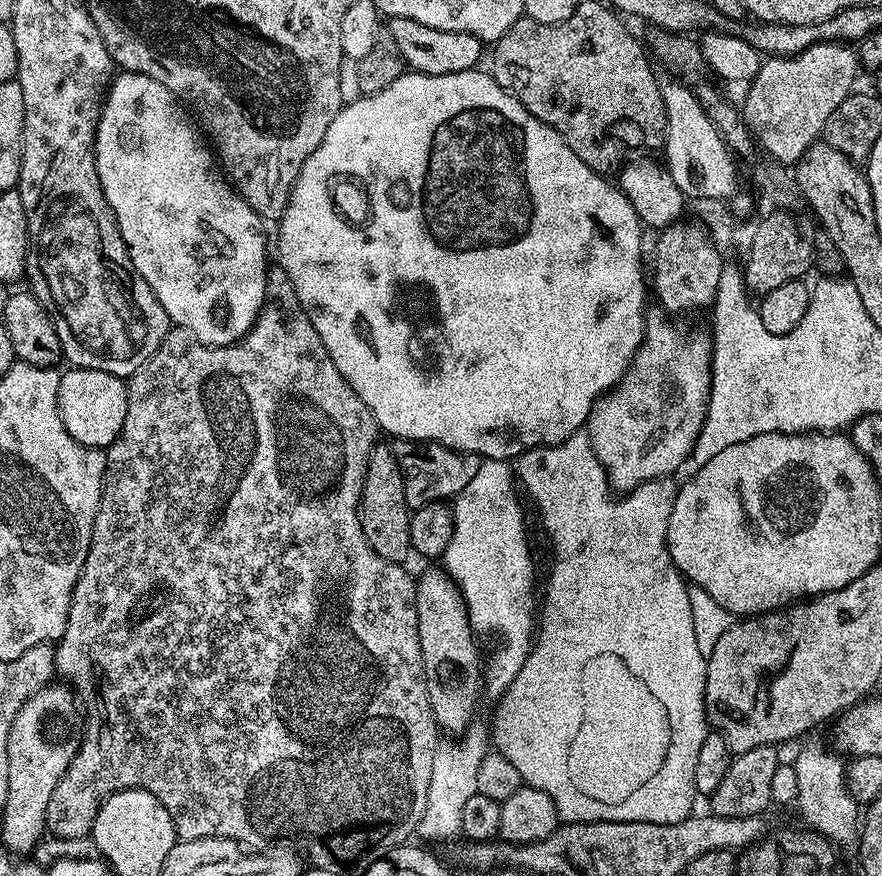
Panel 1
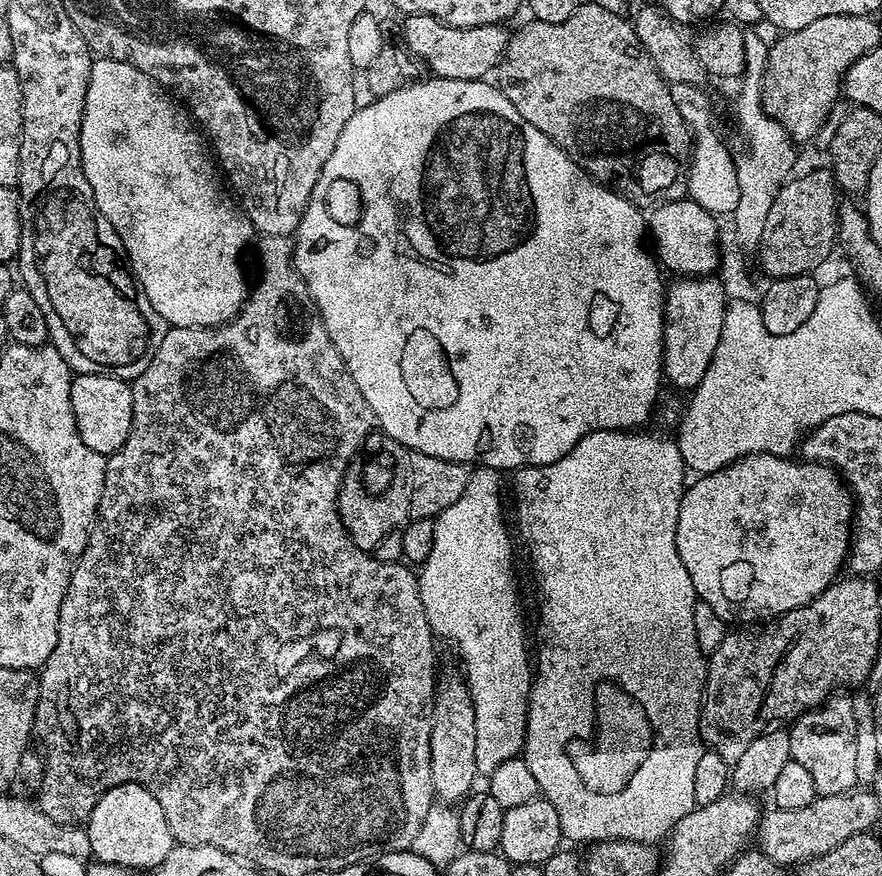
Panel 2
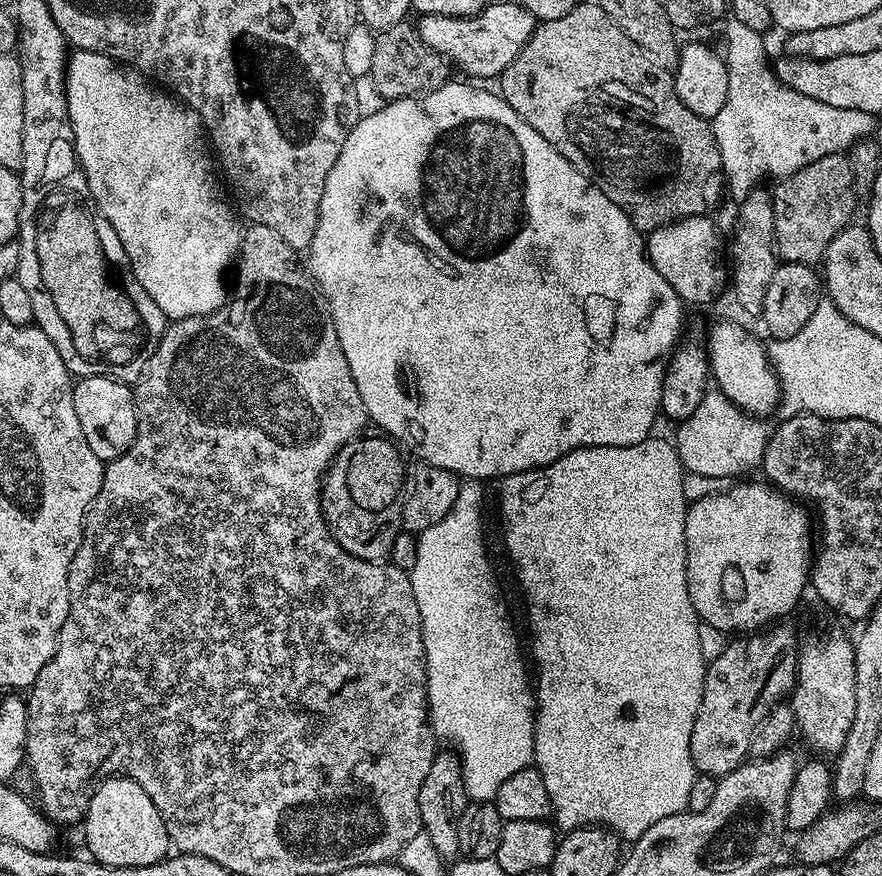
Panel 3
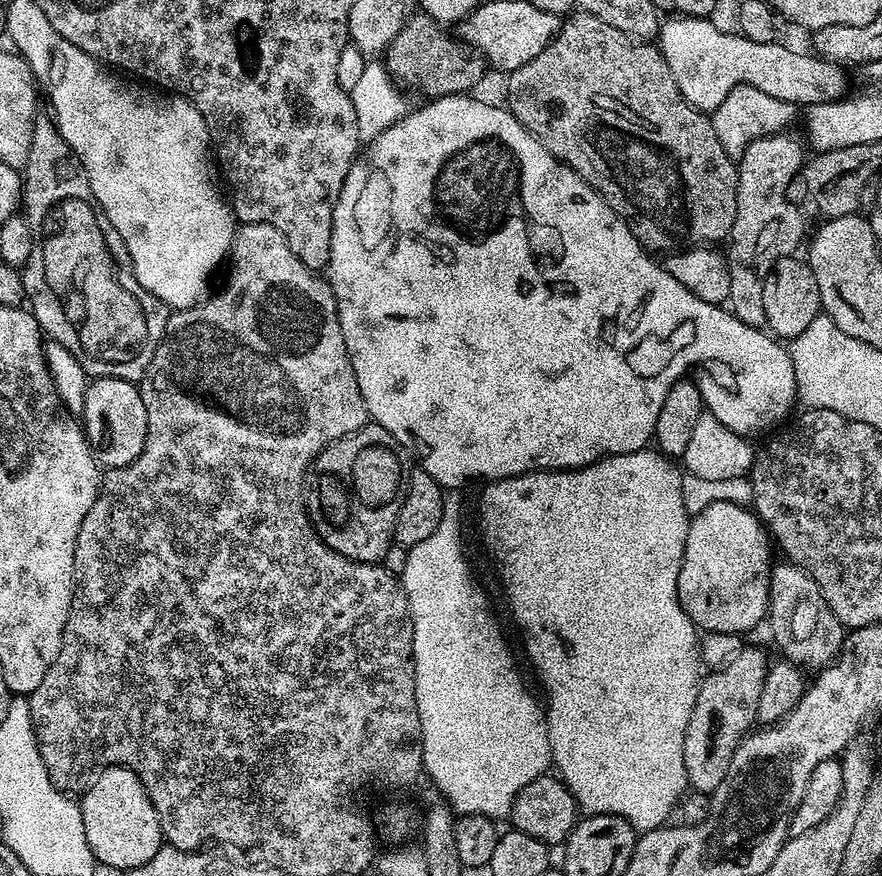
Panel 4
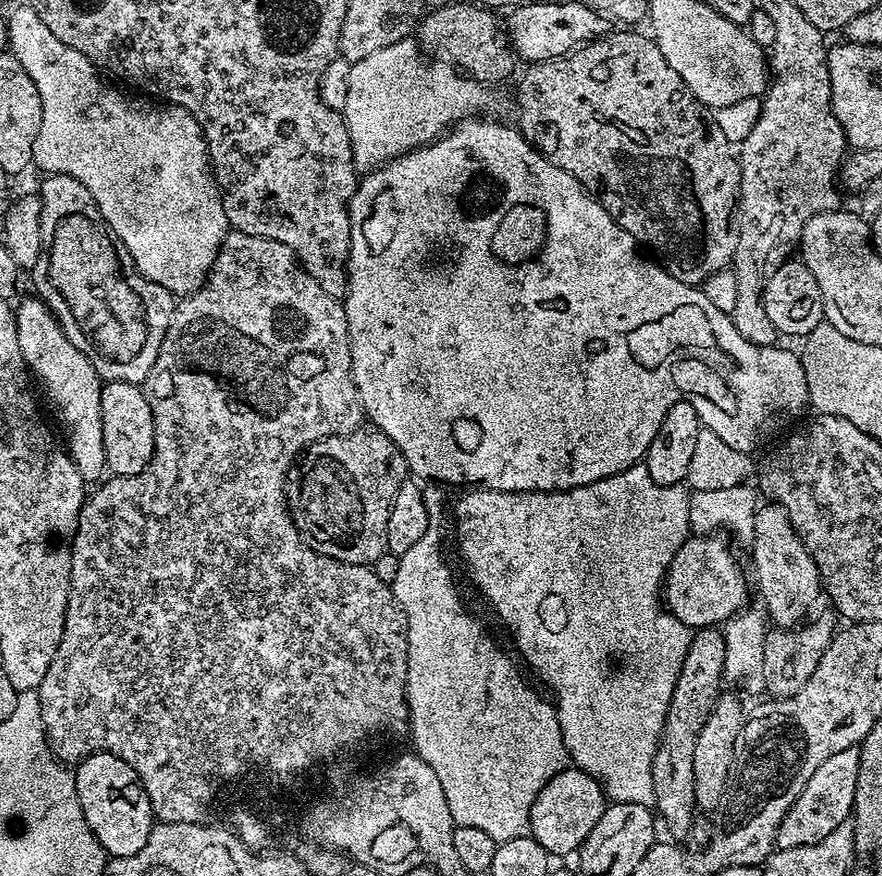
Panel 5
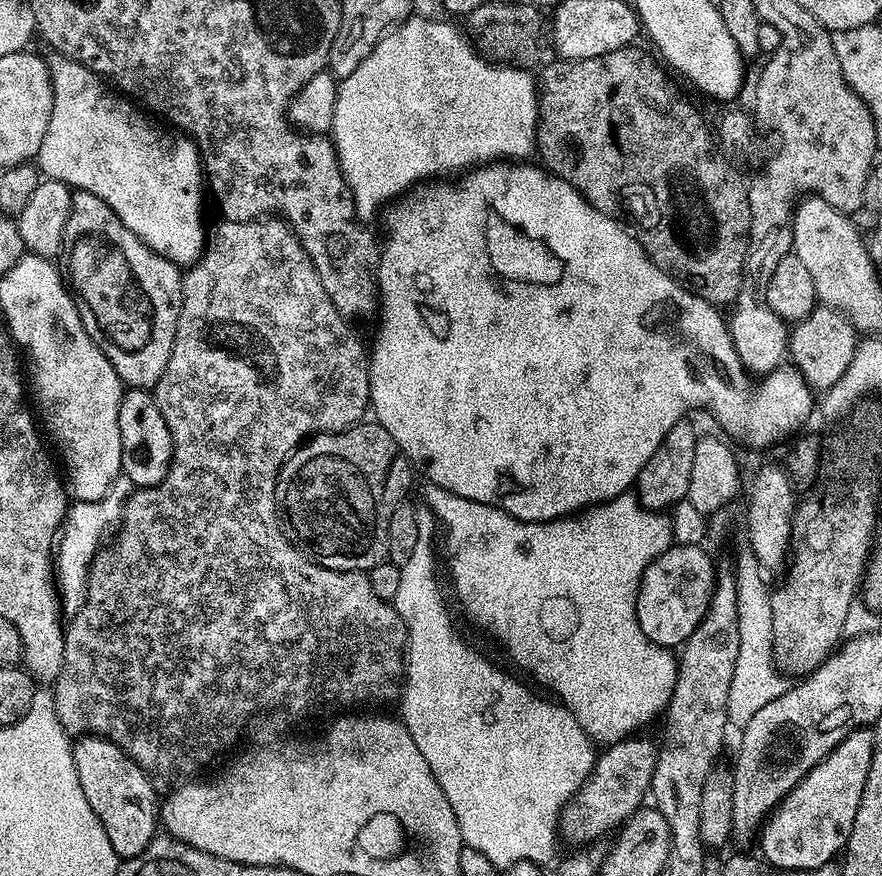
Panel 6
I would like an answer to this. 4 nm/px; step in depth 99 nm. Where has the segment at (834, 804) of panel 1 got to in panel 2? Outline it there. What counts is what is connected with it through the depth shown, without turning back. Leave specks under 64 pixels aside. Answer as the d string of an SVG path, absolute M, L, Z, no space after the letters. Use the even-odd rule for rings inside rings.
M833 694L817 708L791 721L787 729L791 760L802 762L811 775L817 796L853 791L860 772L860 744L856 741L856 708L848 694Z

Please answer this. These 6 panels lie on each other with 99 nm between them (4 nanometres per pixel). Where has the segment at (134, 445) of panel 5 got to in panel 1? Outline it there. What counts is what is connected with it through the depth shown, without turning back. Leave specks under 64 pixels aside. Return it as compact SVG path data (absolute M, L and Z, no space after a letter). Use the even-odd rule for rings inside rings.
M69 367L67 371L60 372L60 385L58 386L58 414L62 414L62 426L66 426L66 434L70 434L74 442L87 448L107 450L120 437L120 431L126 422L127 383L119 376L106 374L106 370Z

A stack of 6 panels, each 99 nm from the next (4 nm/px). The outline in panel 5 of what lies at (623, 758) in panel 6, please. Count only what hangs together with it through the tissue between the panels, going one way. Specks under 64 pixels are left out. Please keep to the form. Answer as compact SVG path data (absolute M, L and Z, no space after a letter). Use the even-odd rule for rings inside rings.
M569 766L552 778L536 796L530 810L530 836L547 850L549 857L579 853L594 826L598 826L605 807L604 787L581 768Z

